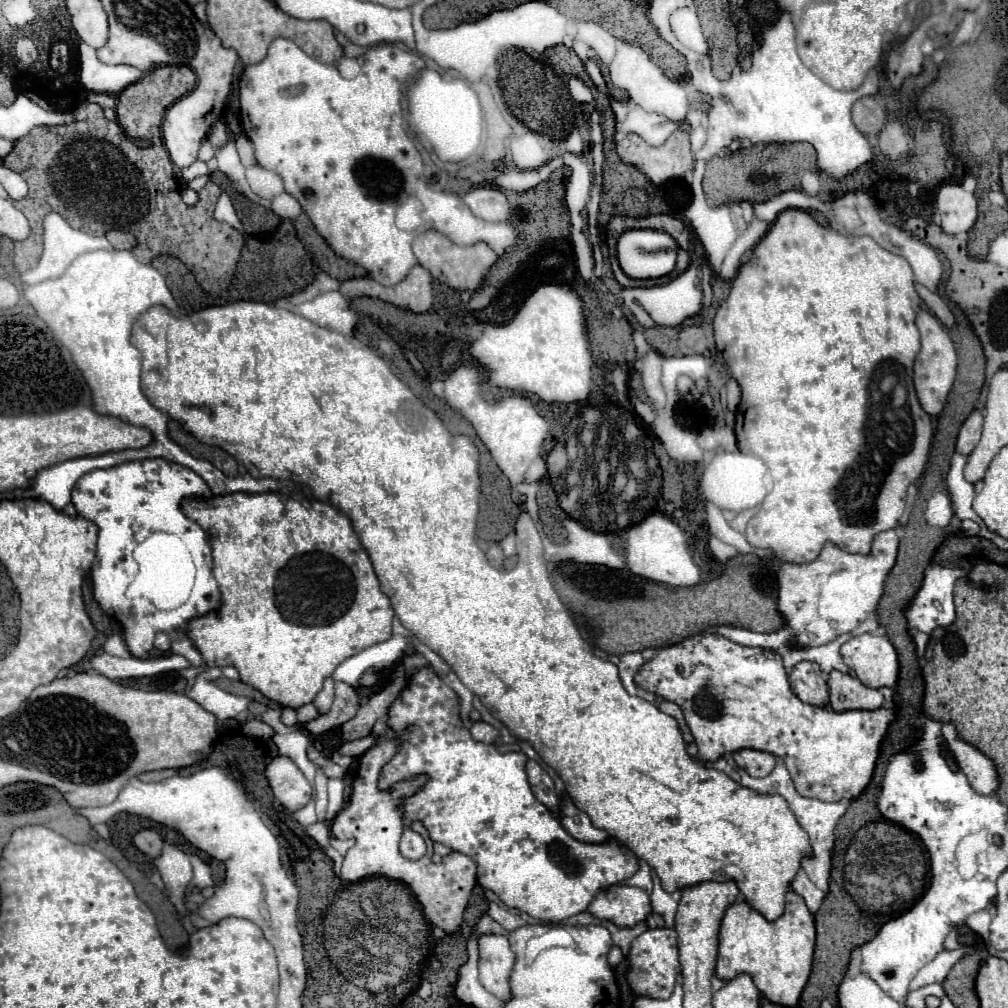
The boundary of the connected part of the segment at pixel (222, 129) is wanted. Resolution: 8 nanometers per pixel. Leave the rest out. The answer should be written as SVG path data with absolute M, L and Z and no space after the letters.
M216 122L216 124L210 128L208 140L214 144L214 148L220 148L220 146L224 144L224 140L228 140L228 132L226 132L226 126L224 126L222 122Z

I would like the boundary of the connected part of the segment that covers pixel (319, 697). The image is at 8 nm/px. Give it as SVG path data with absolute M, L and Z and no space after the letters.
M328 678L328 680L324 680L324 688L316 694L316 698L314 698L314 706L318 708L320 714L324 714L324 712L330 710L332 700L334 700L334 680Z

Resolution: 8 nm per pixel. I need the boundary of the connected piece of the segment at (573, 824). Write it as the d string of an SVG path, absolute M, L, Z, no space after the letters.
M568 796L562 798L562 806L560 806L560 822L564 824L564 828L570 832L572 838L576 838L578 842L586 842L586 844L602 844L606 842L610 836L606 830L594 828L588 814L578 810L574 806L572 800L568 800Z

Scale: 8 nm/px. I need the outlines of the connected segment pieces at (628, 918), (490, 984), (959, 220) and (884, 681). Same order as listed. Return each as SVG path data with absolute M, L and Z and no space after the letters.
M614 884L594 896L588 912L596 918L612 920L616 926L630 928L646 920L652 910L648 904L648 894L642 888Z
M480 934L478 954L480 954L478 970L482 986L500 1000L508 1000L512 996L508 978L516 960L514 952L510 950L508 938L500 934Z
M944 184L936 196L936 210L940 214L940 228L944 234L968 232L978 216L974 194L962 190L958 184Z
M860 634L848 640L840 654L846 666L856 674L856 678L868 688L894 688L898 676L896 650L886 636Z

